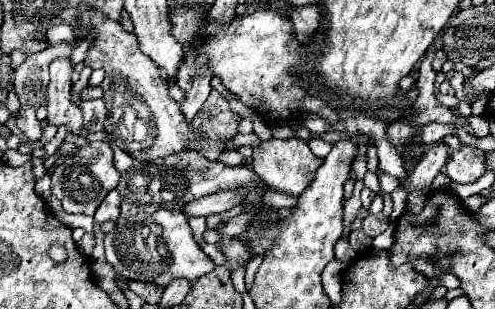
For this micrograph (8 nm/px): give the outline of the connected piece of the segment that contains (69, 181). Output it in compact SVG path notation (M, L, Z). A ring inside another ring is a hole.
M90 142L90 146L80 148L74 156L64 156L52 174L52 194L62 202L64 210L72 214L94 216L96 208L104 196L118 186L120 172L112 162L112 148L106 142Z

